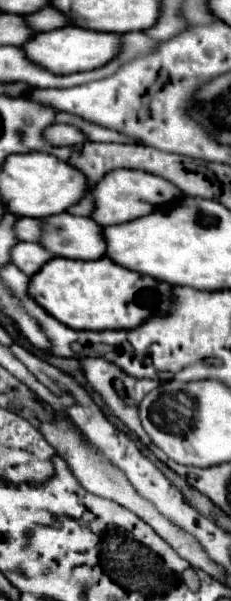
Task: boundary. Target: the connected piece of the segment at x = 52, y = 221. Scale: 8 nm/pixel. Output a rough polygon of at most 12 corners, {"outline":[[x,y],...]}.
{"outline":[[71,214],[41,218],[55,256],[99,260],[101,226]]}

